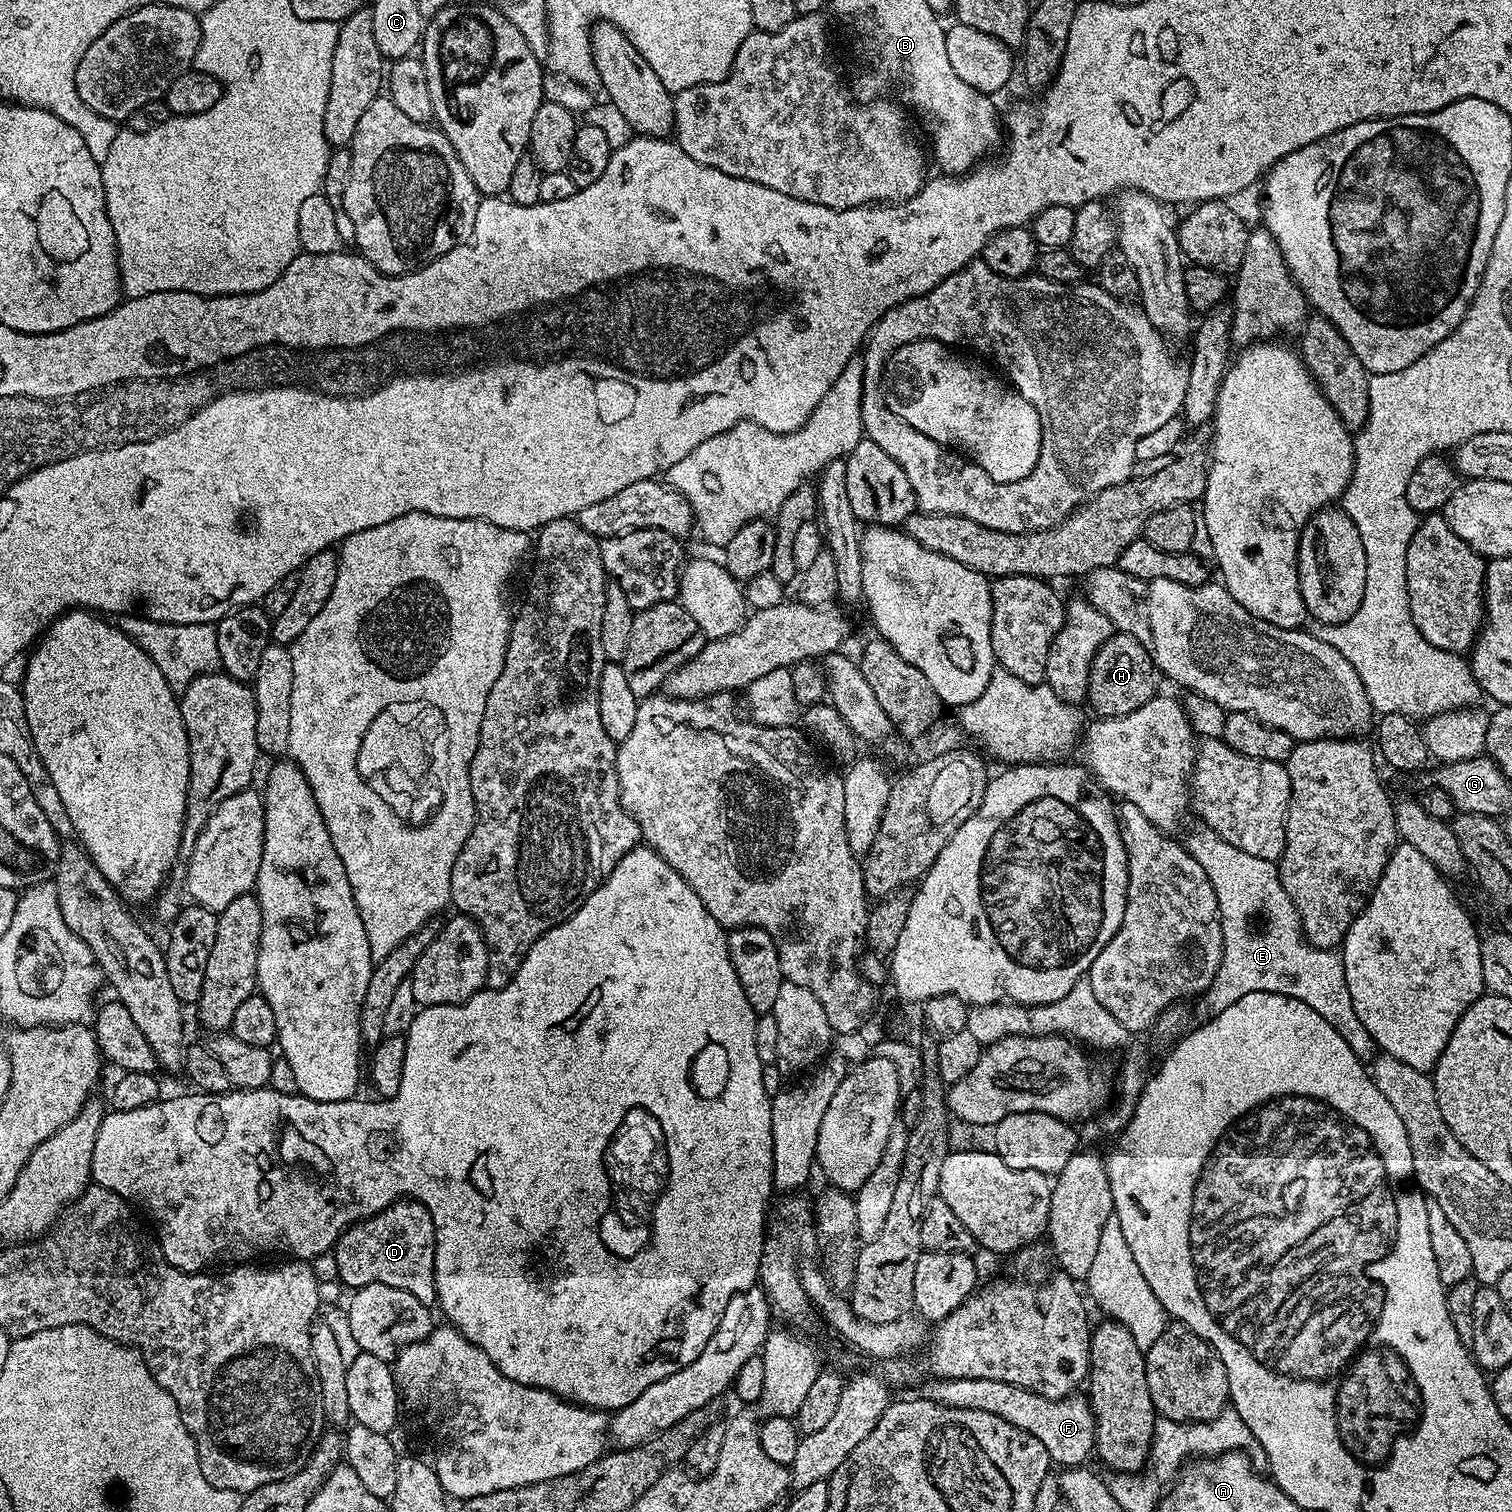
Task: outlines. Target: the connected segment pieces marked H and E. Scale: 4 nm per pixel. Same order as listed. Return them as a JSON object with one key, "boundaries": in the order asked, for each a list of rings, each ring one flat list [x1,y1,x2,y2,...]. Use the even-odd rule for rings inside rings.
{"boundaries":[[[1113,631,1112,637,1092,660,1088,675,1087,707,1092,707,1100,718,1125,716,1138,710,1138,706,1146,706,1146,702,1161,691,1160,680,1162,673,1147,650,1130,634]],[[1199,827,1189,834,1186,847,1194,862,1206,870,1210,886,1214,886,1224,953,1214,982,1195,1001,1195,1019,1197,1016,1200,1022,1210,1020,1222,1014,1226,1006,1234,1006,1238,998,1246,998,1246,994,1286,994,1298,998,1298,1002,1306,1002,1310,1010,1318,1010,1318,1014,1322,1014,1322,1018,1346,1038,1358,1059,1371,1061,1377,1051,1376,1043,1370,1034,1366,1034,1366,1026,1362,1026,1358,1014,1354,1014,1350,986,1346,986,1344,957,1330,948,1316,948,1304,937,1298,910,1294,902,1290,902,1290,894,1286,894,1286,886,1280,881,1277,861,1254,858,1254,854,1230,846,1230,842,1222,839,1213,828],[1256,916,1264,919,1260,932,1252,929]]]}

